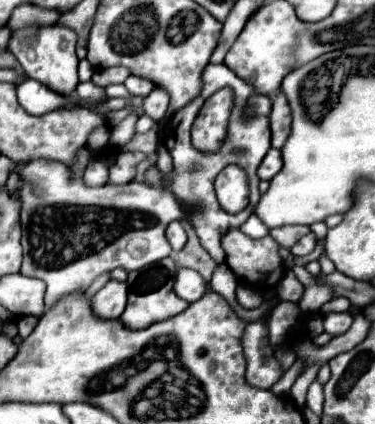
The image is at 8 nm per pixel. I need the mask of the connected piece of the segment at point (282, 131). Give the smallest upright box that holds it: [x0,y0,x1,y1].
[269,91,291,149]

